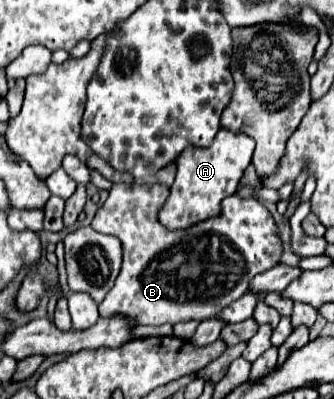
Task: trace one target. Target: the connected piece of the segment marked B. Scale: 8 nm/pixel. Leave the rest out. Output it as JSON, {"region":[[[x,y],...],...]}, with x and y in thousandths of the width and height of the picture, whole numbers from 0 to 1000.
{"region":[[[341,461],[317,511],[293,521],[275,571],[299,586],[347,591],[365,612],[365,677],[341,722],[323,732],[323,747],[311,747],[311,757],[293,767],[305,797],[371,792],[395,817],[479,817],[641,797],[659,777],[671,777],[671,767],[695,762],[731,737],[731,727],[743,727],[743,707],[766,687],[808,677],[838,652],[844,612],[826,586],[826,561],[796,516],[766,496],[719,496],[707,486],[683,491],[665,506],[659,546],[629,546],[623,556],[599,556],[563,576],[497,576],[479,566],[479,556],[467,556],[467,526],[479,526],[503,486],[503,466],[485,461]]]}

